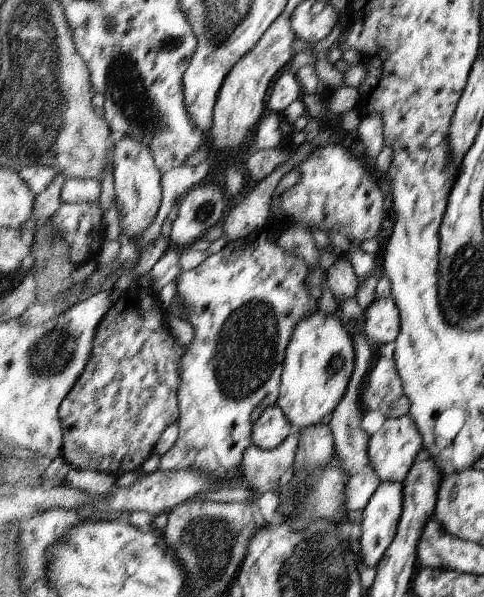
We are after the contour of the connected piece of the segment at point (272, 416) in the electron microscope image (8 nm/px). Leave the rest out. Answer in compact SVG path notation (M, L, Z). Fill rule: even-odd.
M277 403L267 406L253 425L252 441L257 447L272 450L281 445L294 429Z

